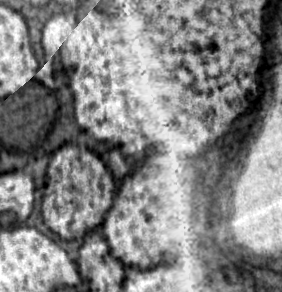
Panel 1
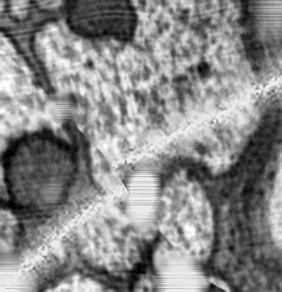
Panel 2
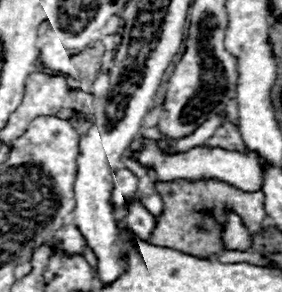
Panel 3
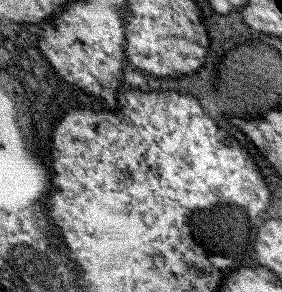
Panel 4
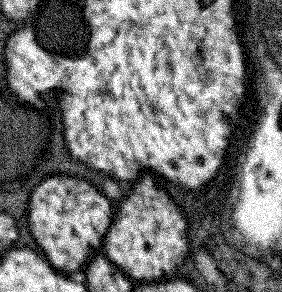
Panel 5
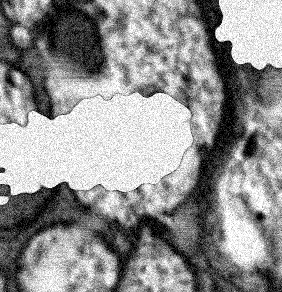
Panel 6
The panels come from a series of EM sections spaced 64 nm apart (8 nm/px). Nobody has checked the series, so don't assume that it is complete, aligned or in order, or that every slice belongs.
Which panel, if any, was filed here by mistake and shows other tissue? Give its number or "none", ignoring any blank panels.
3

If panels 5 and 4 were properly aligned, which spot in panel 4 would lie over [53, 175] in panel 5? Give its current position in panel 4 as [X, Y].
[192, 69]

